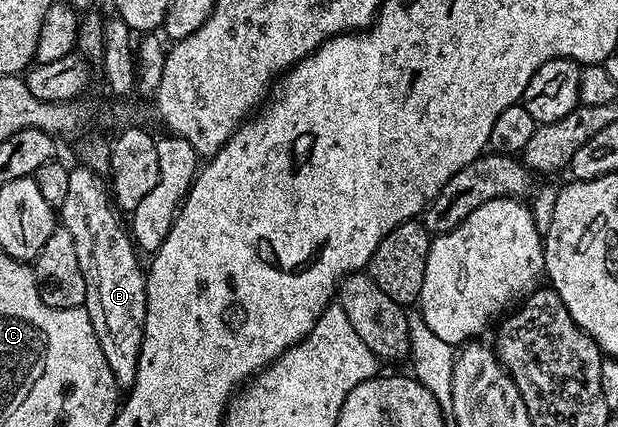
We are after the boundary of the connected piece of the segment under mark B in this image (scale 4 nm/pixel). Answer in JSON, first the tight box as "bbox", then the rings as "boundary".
{"bbox":[58,166,145,386],"boundary":[[[83,166],[73,167],[68,176],[66,198],[58,207],[58,220],[69,232],[77,251],[78,266],[85,279],[83,307],[88,310],[94,334],[117,385],[131,386],[144,333],[145,273],[142,264],[140,268],[136,261],[138,252],[132,236],[123,223],[120,225],[121,217],[114,211],[105,181],[103,184],[97,173]]]}

